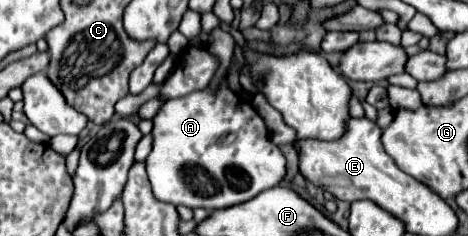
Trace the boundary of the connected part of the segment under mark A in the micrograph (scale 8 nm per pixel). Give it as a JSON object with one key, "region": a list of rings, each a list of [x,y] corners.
{"region":[[[227,79],[219,81],[215,89],[205,87],[205,91],[193,91],[161,105],[159,113],[153,117],[153,151],[149,153],[145,165],[153,185],[153,195],[159,201],[173,203],[175,207],[185,205],[189,209],[203,207],[209,211],[245,203],[261,191],[275,187],[285,175],[285,157],[269,139],[265,121],[249,101],[243,101],[229,87]]]}

